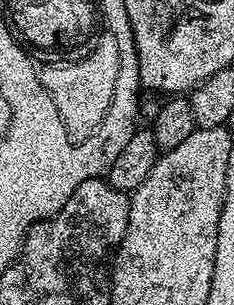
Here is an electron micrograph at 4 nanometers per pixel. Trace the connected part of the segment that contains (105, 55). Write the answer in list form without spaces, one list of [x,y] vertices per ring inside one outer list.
[[[107,32],[101,34],[101,38],[99,35],[91,43],[88,54],[82,56],[82,60],[77,62],[52,60],[39,67],[42,88],[46,88],[54,108],[58,108],[62,128],[73,142],[89,138],[95,132],[108,109],[114,104],[116,97],[116,81],[120,67],[118,44],[113,34]]]

